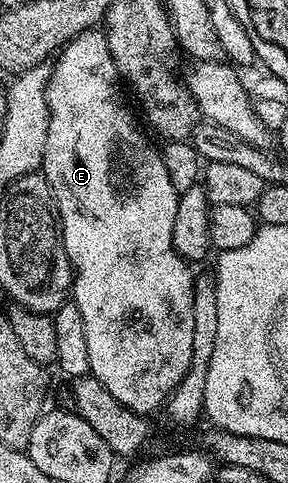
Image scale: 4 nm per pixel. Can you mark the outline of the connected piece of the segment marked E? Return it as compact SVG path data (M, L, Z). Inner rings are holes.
M98 27L86 29L61 46L57 57L58 62L53 62L50 79L46 83L46 102L50 108L50 122L48 123L48 143L44 147L44 159L40 172L52 191L55 205L58 206L62 242L74 271L72 300L76 307L80 307L80 315L84 318L84 336L88 339L90 373L96 379L100 379L100 383L104 383L105 390L112 395L112 399L116 399L116 403L128 407L133 413L150 415L153 409L161 410L165 406L170 394L184 379L192 363L192 295L194 294L195 274L190 273L191 266L173 247L173 228L176 222L179 194L168 179L161 152L157 148L154 150L146 142L145 135L138 130L138 125L134 122L134 117L130 114L121 91L118 90L118 85L120 86L118 68L114 66L114 60L108 51L105 32Z

